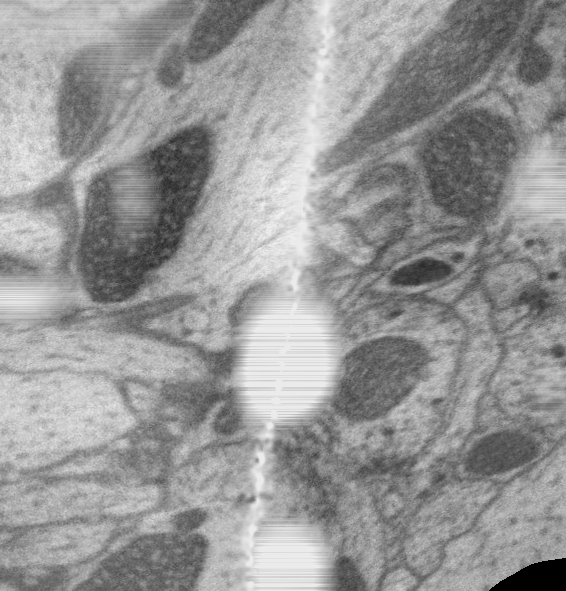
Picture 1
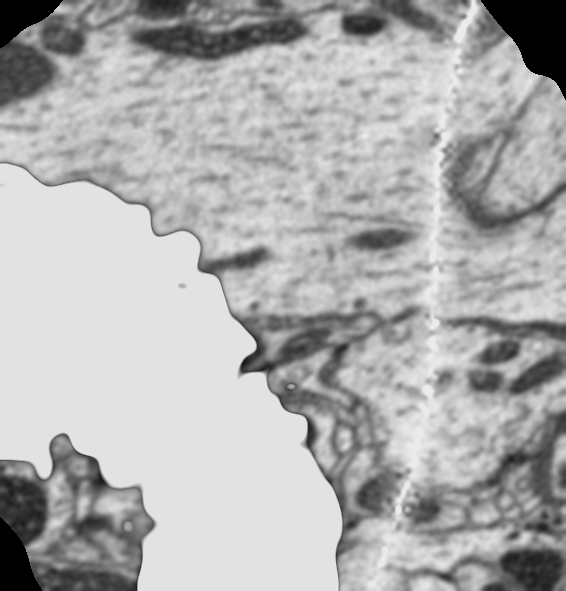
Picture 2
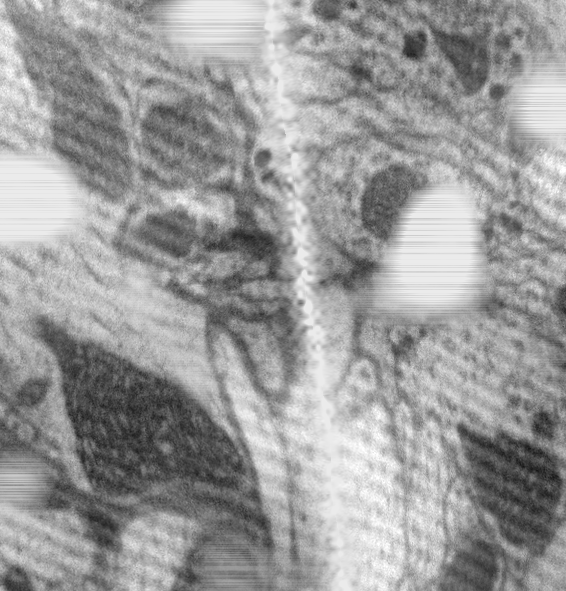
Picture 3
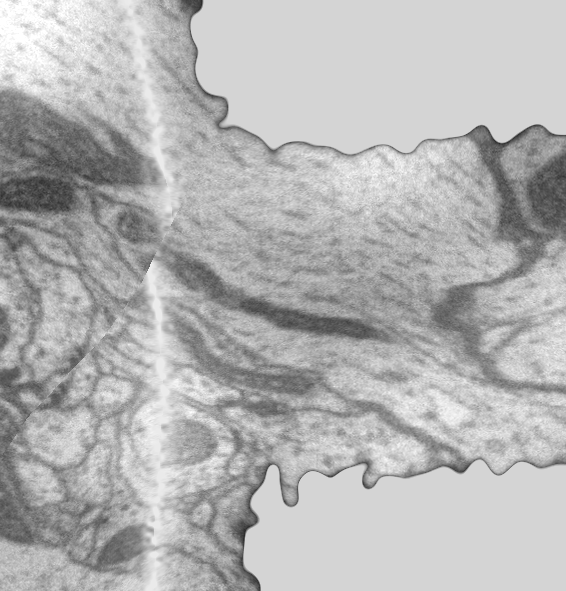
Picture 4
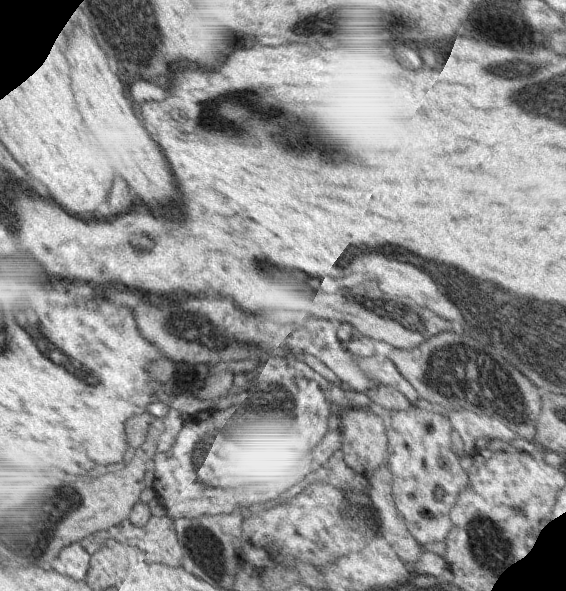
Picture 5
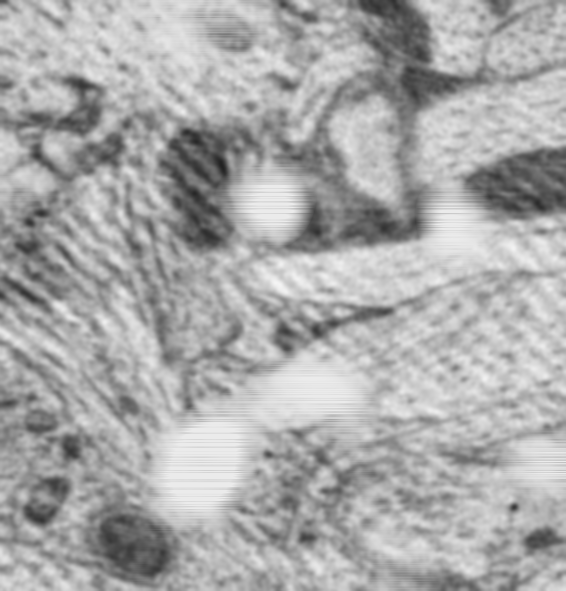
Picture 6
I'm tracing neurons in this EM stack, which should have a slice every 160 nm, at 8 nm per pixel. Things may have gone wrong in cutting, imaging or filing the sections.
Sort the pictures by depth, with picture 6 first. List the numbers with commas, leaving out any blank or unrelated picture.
6, 3, 1, 5, 4, 2

